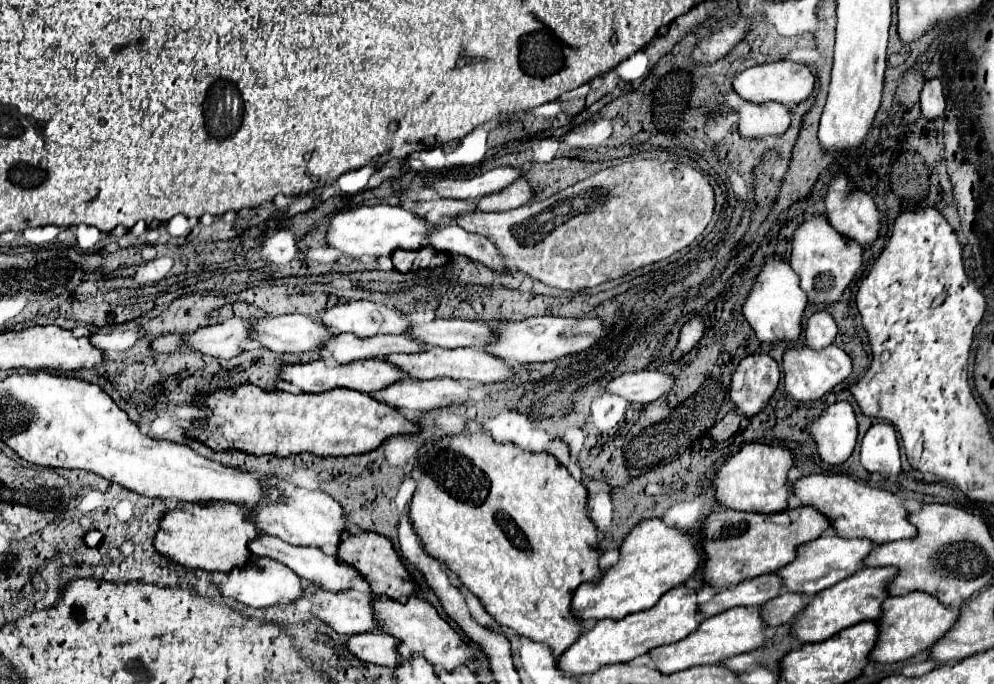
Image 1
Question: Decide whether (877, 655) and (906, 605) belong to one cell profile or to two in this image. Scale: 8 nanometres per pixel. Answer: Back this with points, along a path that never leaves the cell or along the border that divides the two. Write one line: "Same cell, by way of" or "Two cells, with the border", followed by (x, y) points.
Same cell, by way of (884, 627)

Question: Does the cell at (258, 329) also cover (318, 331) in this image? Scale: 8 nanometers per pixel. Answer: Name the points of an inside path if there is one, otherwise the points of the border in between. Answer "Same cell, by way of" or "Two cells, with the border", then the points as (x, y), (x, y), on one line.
Same cell, by way of (288, 330)

